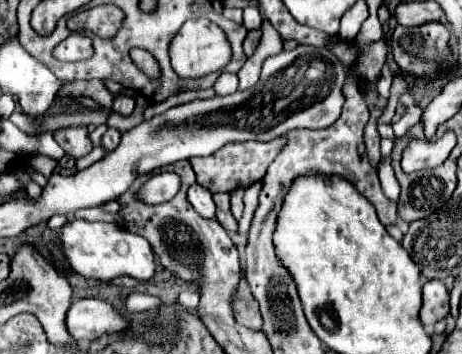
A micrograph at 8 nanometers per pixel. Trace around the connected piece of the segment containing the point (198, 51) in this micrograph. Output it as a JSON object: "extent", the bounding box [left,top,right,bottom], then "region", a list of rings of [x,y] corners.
{"extent":[170,18,230,78],"region":[[[198,18],[198,20],[186,22],[180,28],[180,32],[174,36],[170,46],[170,58],[172,58],[174,70],[180,76],[200,78],[202,74],[208,74],[226,66],[226,62],[230,60],[230,44],[226,42],[226,34],[216,24],[212,24],[206,18]]]}

